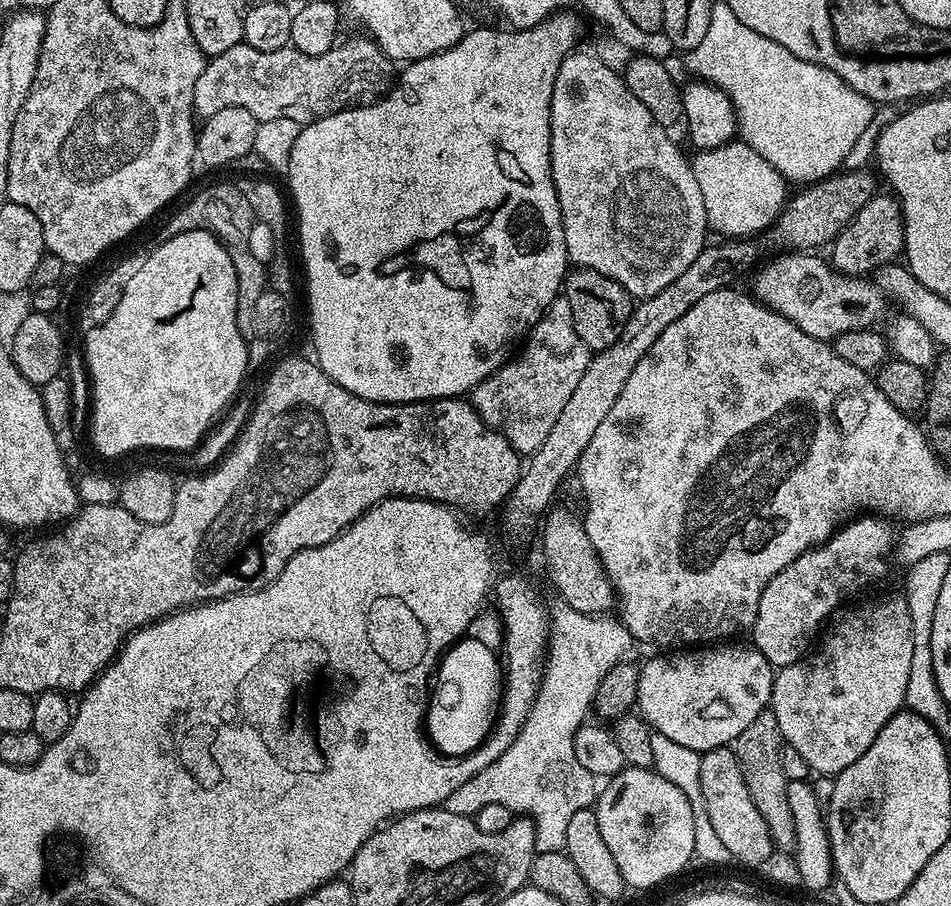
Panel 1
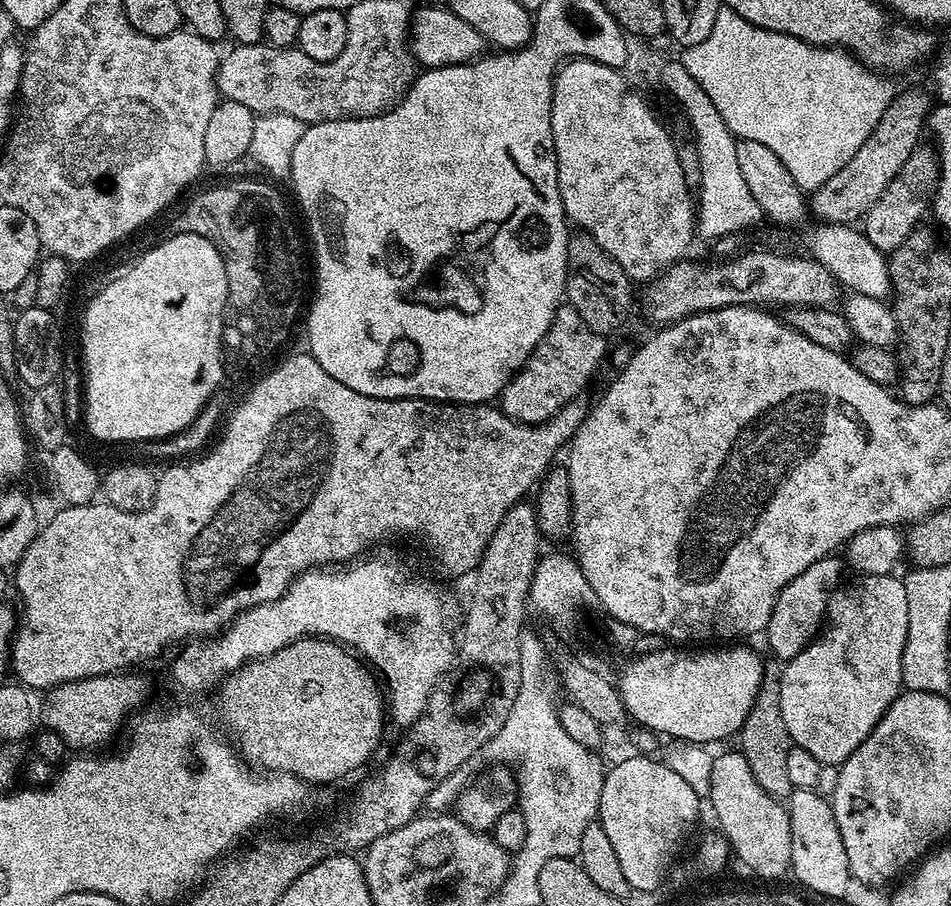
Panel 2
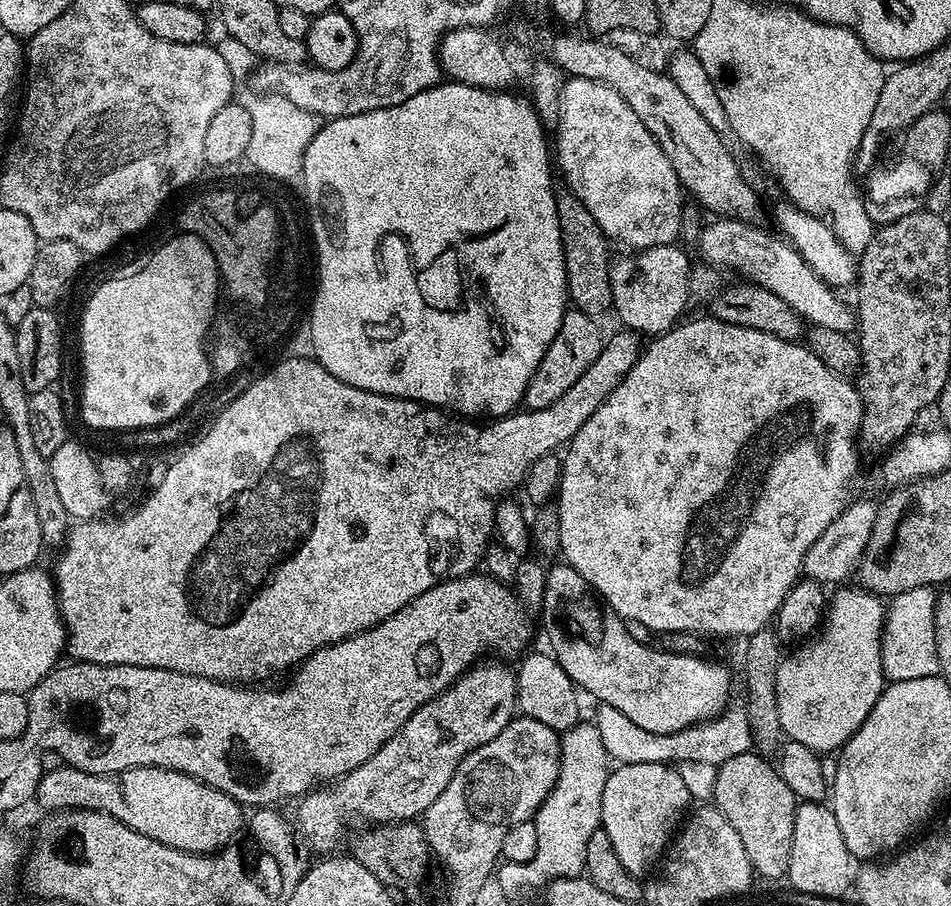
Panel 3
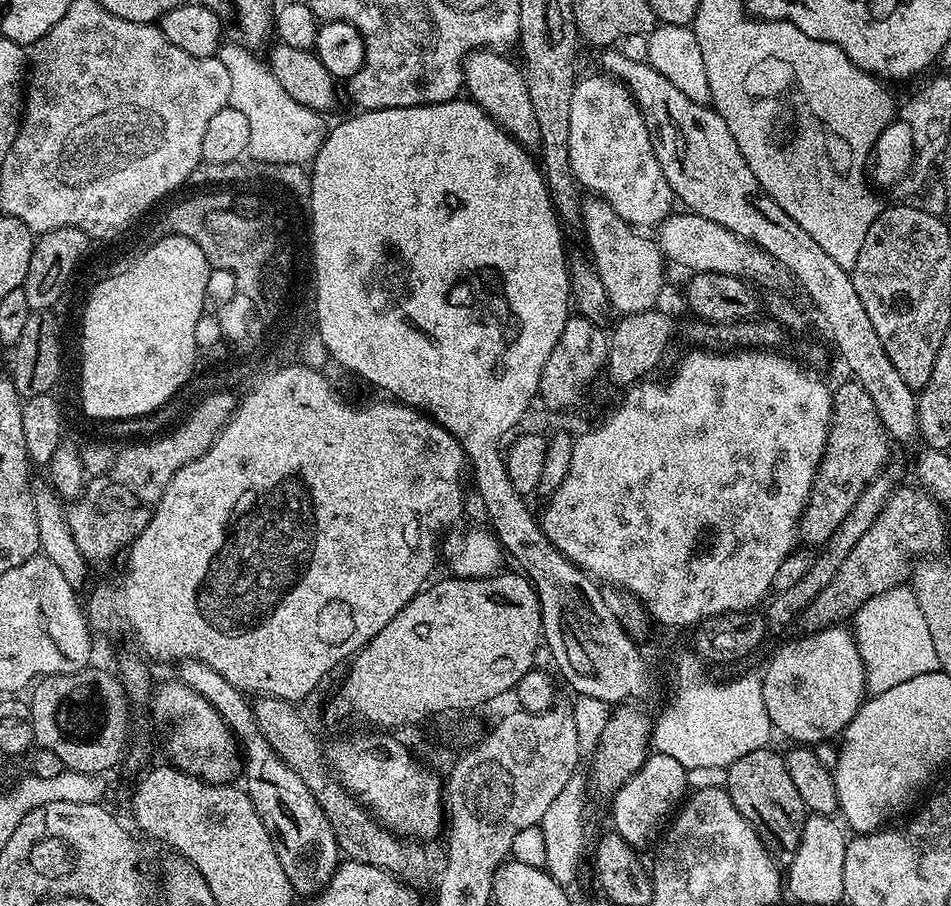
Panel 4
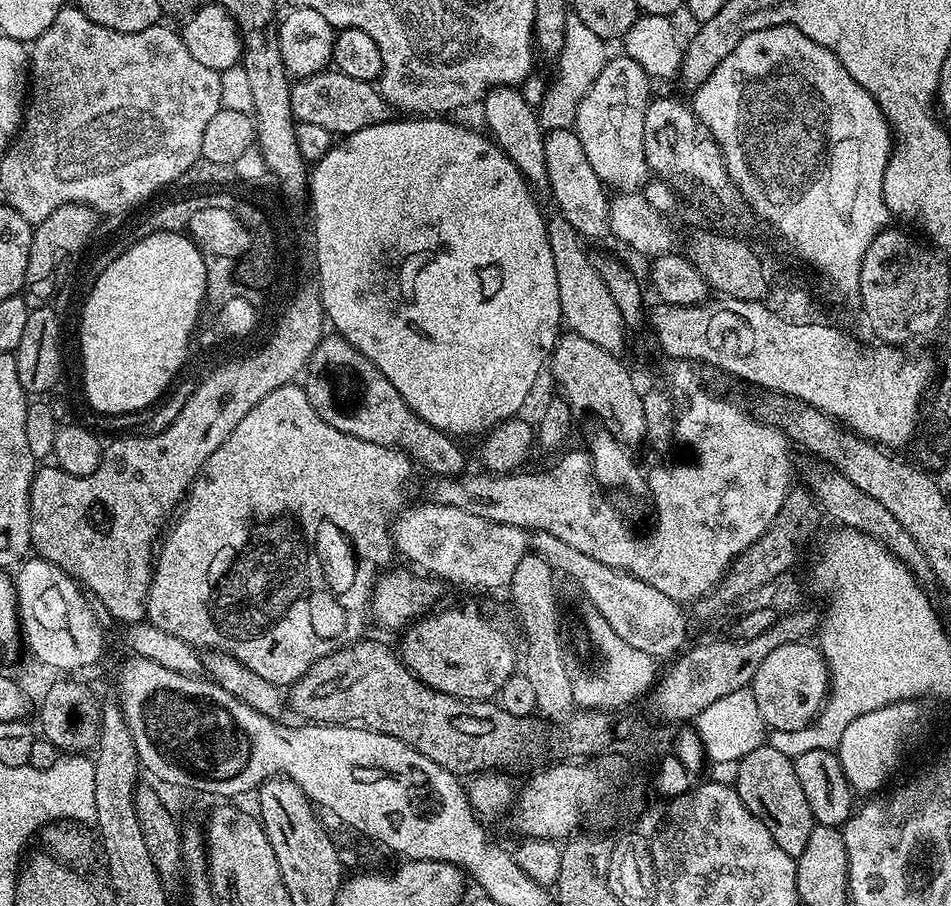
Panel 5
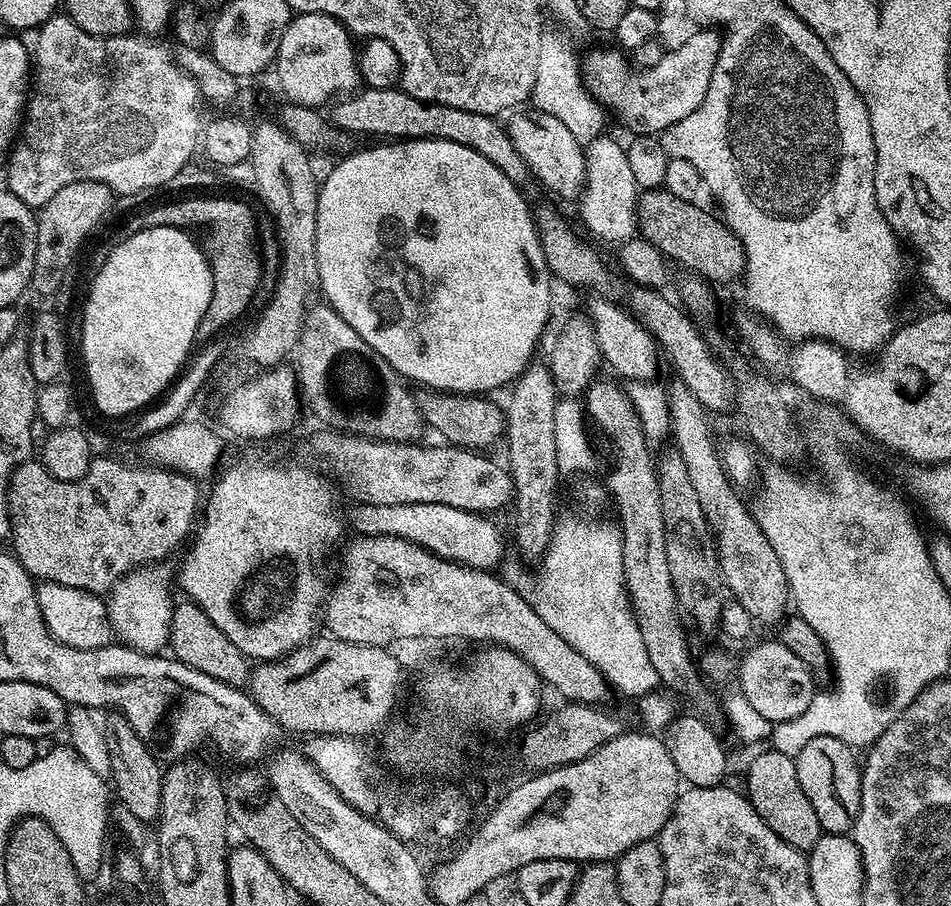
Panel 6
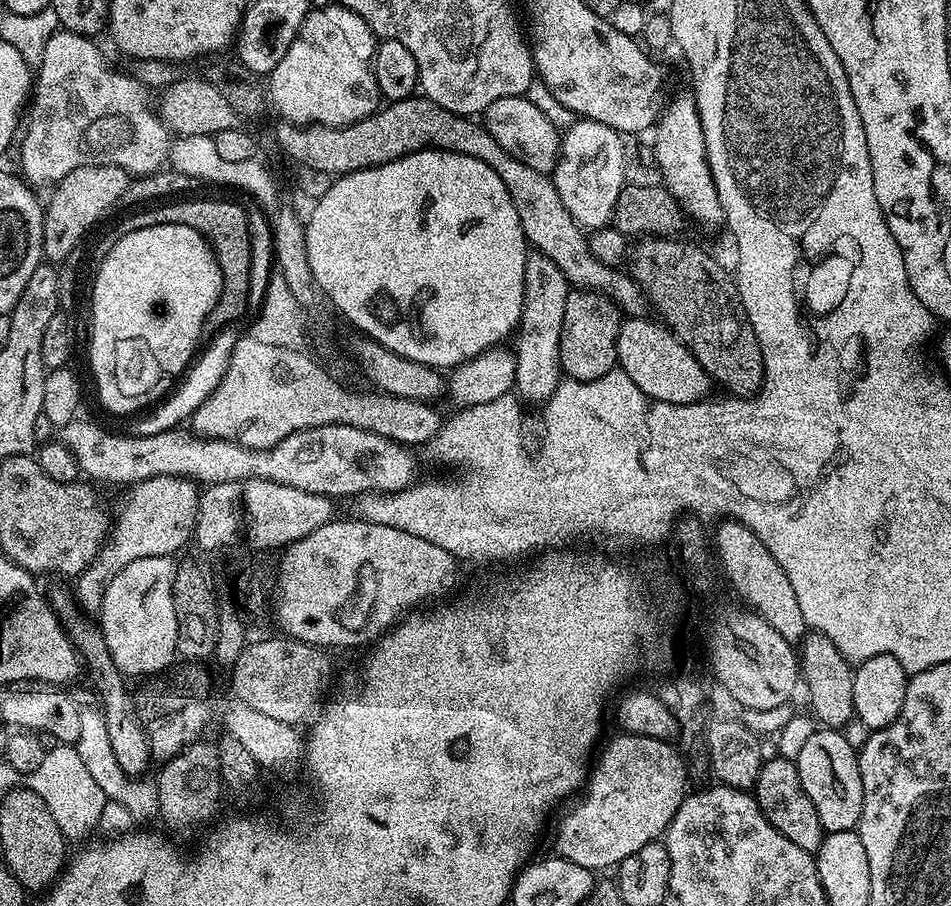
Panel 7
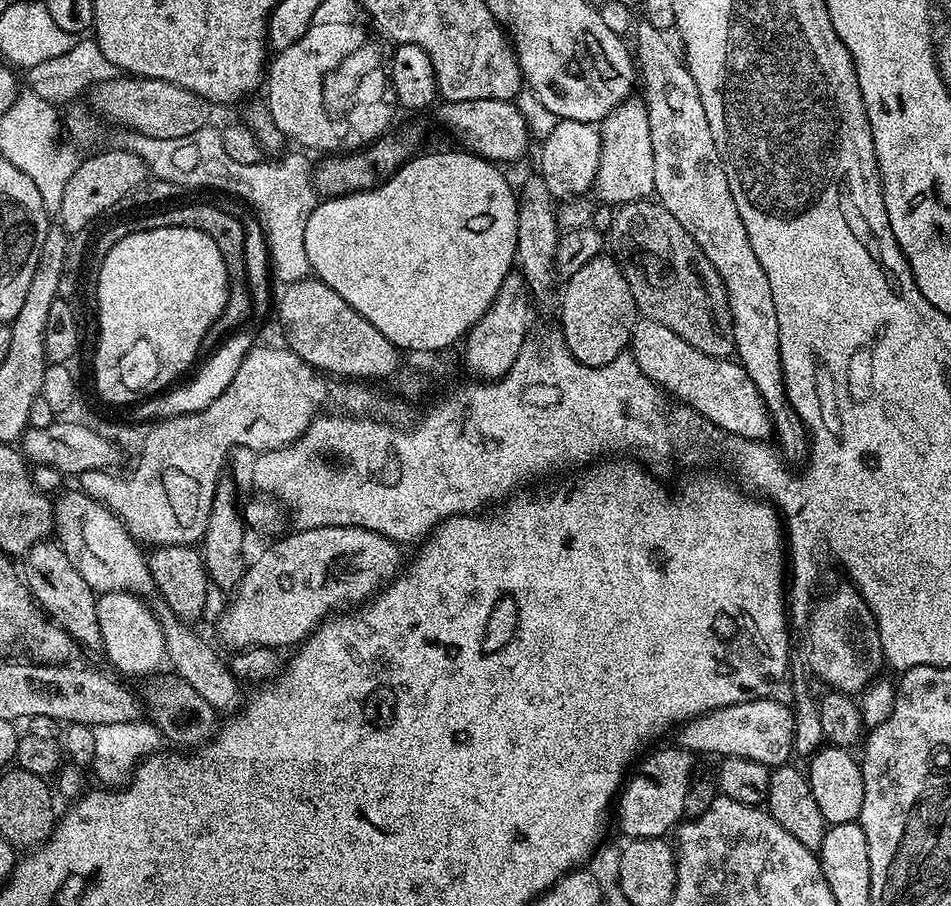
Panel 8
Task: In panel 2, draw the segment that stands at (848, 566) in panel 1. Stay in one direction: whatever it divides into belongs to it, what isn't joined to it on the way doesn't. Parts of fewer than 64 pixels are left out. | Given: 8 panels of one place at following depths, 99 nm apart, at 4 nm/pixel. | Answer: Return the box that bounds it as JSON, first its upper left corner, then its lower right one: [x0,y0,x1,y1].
[766,555,842,661]

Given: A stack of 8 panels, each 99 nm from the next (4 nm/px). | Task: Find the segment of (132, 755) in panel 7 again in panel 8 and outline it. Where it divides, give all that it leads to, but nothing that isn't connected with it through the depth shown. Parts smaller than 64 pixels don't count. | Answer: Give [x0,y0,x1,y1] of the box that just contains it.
[22,539,103,653]

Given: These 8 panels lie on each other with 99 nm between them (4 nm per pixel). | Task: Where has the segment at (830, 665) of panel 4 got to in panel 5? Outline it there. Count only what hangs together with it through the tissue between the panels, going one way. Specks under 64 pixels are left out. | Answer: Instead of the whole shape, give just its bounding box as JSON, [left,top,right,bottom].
[750,642,830,730]

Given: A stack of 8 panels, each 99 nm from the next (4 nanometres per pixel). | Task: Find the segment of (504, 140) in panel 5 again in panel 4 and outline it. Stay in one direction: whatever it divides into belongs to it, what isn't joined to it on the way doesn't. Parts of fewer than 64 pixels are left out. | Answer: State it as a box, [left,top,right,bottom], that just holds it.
[463,47,539,149]

